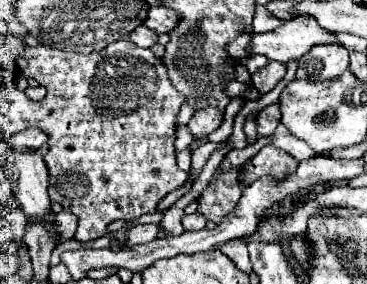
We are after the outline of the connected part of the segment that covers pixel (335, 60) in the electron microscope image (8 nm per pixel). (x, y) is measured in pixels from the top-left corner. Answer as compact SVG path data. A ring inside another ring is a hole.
M341 44L313 46L309 54L299 60L295 78L305 80L333 80L349 68L349 50Z

